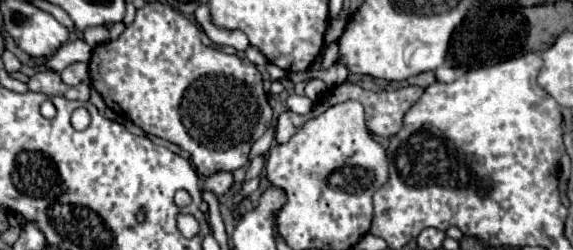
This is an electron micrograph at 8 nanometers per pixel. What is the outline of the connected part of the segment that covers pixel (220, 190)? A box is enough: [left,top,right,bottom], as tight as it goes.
[201,171,233,197]

